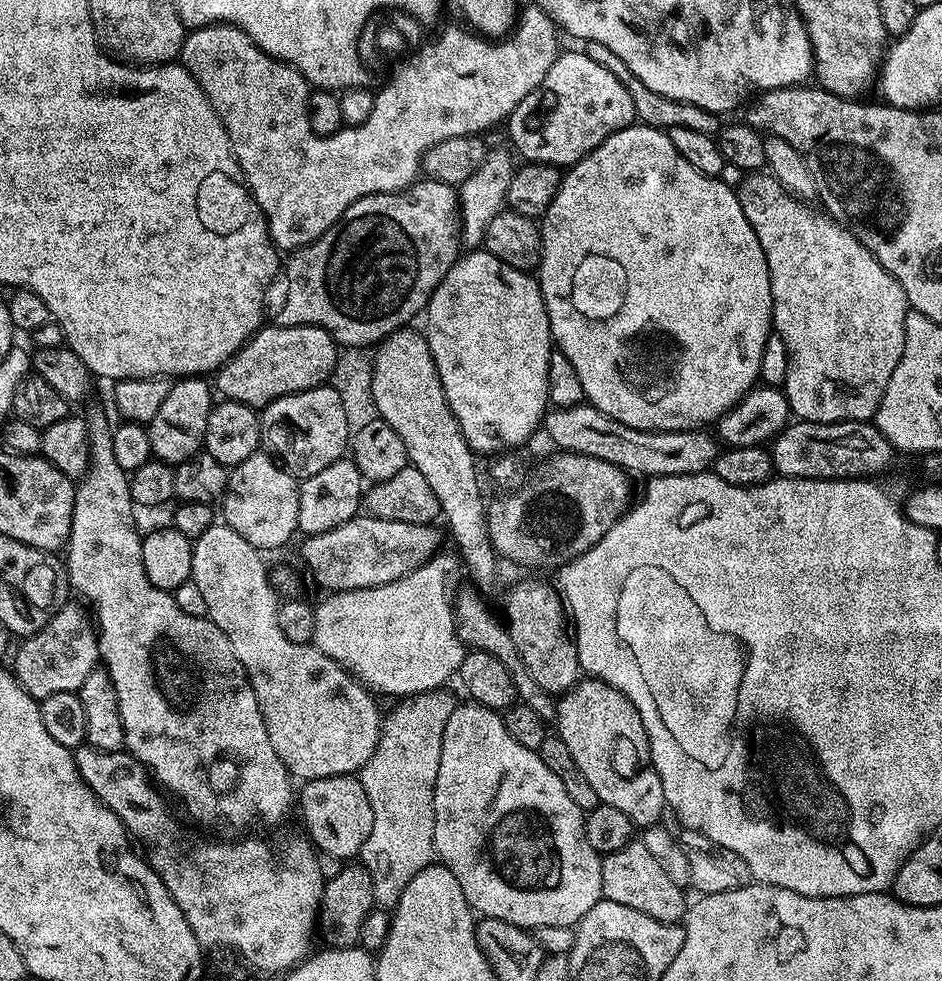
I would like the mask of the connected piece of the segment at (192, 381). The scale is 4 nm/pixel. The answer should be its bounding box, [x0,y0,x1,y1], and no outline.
[146,378,214,466]

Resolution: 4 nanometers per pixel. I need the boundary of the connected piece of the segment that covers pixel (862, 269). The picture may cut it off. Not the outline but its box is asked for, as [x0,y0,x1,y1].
[738,174,910,424]

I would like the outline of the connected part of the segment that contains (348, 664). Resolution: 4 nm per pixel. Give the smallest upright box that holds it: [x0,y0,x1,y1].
[311,554,466,698]

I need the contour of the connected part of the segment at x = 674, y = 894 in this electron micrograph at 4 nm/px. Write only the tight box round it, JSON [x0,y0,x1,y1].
[601,842,690,924]

